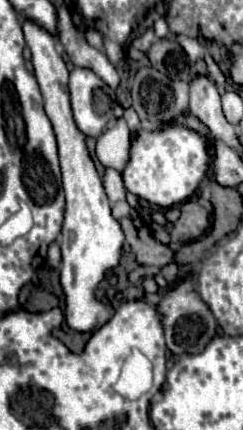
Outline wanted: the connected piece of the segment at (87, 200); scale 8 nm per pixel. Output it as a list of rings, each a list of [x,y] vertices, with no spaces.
[[[23,19],[21,25],[23,25],[25,41],[33,53],[31,61],[35,67],[37,83],[43,93],[45,113],[51,119],[55,135],[57,135],[63,189],[67,197],[65,221],[63,221],[63,231],[59,237],[59,247],[63,253],[61,287],[65,293],[65,323],[69,325],[71,331],[89,333],[95,329],[99,313],[107,309],[105,303],[97,299],[95,291],[99,283],[105,279],[105,275],[119,265],[125,235],[123,235],[119,221],[111,215],[111,205],[101,185],[101,177],[95,169],[91,153],[85,145],[85,135],[75,125],[73,111],[71,111],[71,99],[69,99],[69,87],[67,87],[69,71],[65,67],[63,57],[57,53],[57,41],[47,29],[43,29],[33,19]]]

